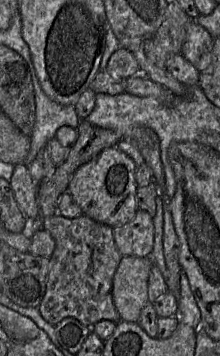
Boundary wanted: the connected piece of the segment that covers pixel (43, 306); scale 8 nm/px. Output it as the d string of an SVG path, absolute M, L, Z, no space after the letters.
M60 214L43 217L43 228L55 240L55 249L50 257L46 292L38 308L41 316L53 326L65 318L75 318L88 327L103 320L119 323L121 319L113 302L112 286L122 255L116 247L113 228L85 215L69 219Z

